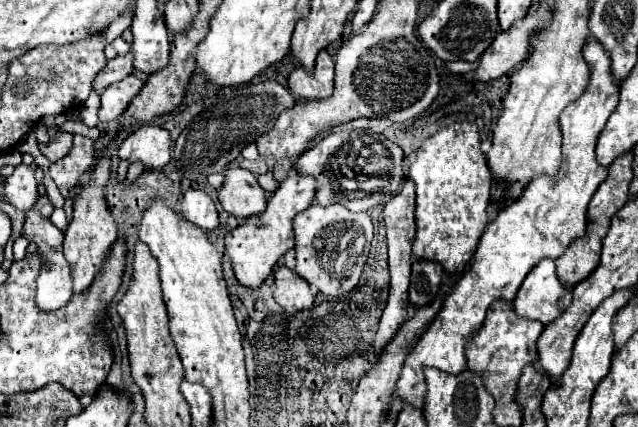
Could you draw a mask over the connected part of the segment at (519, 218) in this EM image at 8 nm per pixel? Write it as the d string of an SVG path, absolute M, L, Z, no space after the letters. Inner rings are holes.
M590 39L584 47L584 59L590 63L592 73L586 91L574 103L570 103L560 115L562 127L562 167L554 177L534 179L522 193L518 201L498 211L498 217L482 233L476 253L462 273L462 277L452 285L452 291L444 297L442 309L438 311L432 325L420 335L414 349L408 353L402 367L400 379L394 389L394 399L412 405L414 409L424 409L426 401L426 383L424 367L436 367L450 375L466 369L464 343L470 333L474 333L484 317L486 309L496 299L512 301L520 289L526 275L542 259L558 259L576 239L586 233L586 207L592 199L598 185L606 179L608 171L596 161L596 141L602 133L610 113L618 105L620 87L614 85L610 73L610 59L606 57L602 45L596 39Z

